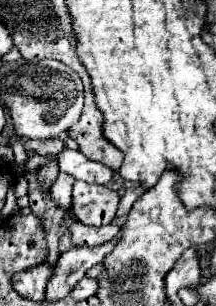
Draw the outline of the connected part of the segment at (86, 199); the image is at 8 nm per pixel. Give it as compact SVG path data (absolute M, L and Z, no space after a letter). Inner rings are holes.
M81 180L73 185L73 211L77 219L85 225L107 225L113 221L119 195L117 191L103 185L89 185Z

